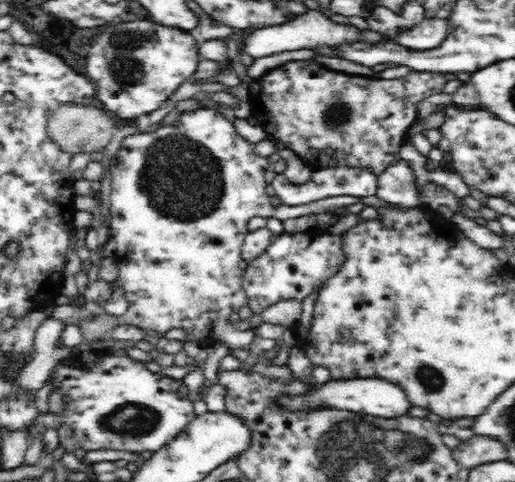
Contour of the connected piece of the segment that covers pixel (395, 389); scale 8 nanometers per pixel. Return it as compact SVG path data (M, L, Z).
M353 378L352 380L330 380L318 384L316 390L310 395L300 395L296 399L285 398L282 395L282 407L309 409L310 407L336 407L338 409L364 412L372 416L394 418L408 414L412 408L406 390L400 384L394 384L391 380L380 380L380 378Z

